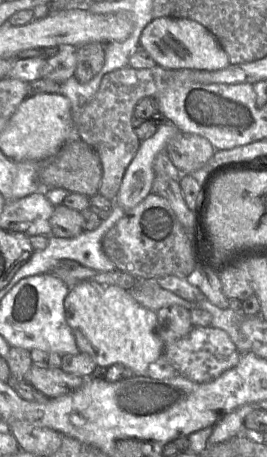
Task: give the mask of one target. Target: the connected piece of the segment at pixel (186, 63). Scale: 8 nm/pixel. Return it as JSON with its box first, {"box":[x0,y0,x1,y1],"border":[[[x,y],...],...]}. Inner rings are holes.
{"box":[140,17,230,71],"border":[[[174,17],[154,18],[143,30],[140,45],[165,69],[217,71],[230,65],[229,57],[216,37],[200,23]]]}

